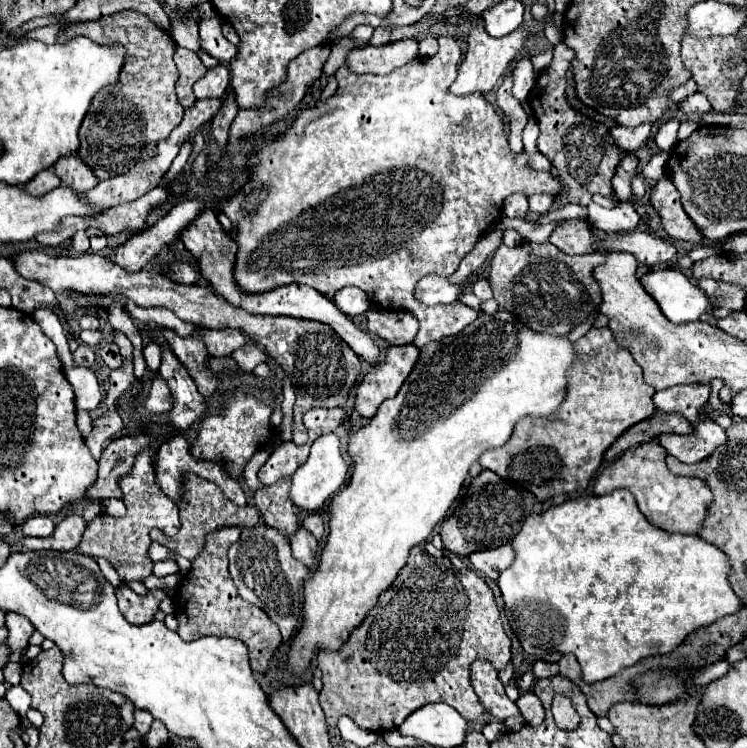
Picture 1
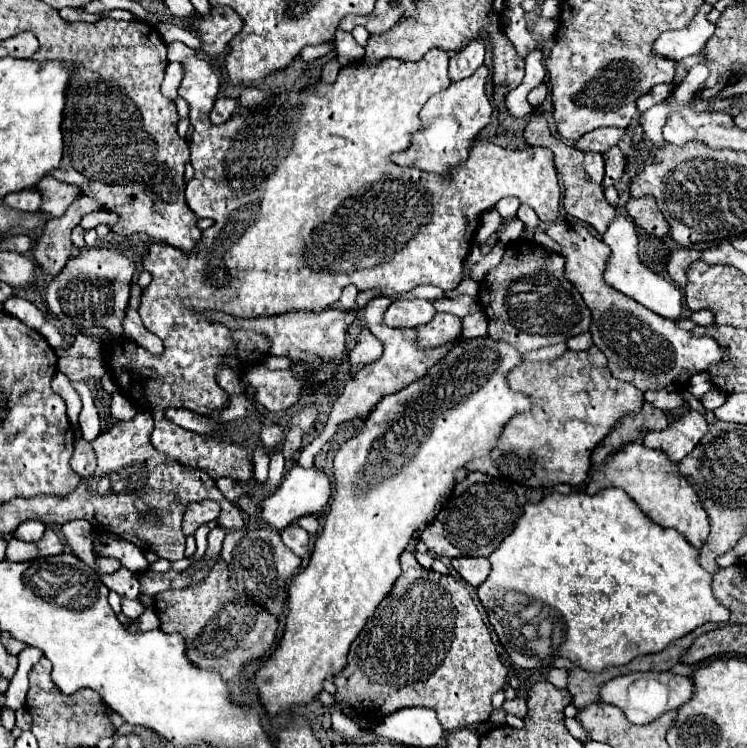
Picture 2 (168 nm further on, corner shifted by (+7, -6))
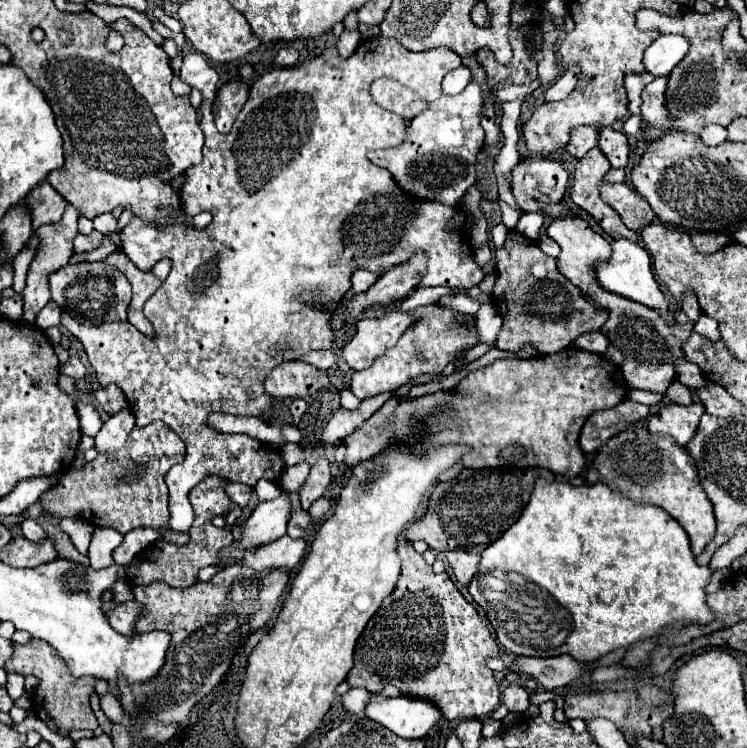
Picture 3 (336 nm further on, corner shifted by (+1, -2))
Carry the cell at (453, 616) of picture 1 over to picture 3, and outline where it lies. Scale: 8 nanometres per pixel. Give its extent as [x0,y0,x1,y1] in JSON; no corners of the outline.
[347,543,501,721]

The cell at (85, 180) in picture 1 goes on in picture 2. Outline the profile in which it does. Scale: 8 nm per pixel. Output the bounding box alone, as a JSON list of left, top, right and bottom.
[37,175,81,217]

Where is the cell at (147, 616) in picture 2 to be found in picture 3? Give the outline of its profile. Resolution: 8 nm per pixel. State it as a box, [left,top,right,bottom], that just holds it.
[105,601,141,635]

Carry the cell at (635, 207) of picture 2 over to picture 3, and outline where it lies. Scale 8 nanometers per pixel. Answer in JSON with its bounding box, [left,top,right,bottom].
[599,181,655,231]

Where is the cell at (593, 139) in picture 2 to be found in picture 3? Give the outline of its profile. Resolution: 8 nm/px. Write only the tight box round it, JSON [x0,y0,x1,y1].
[565,127,599,159]

